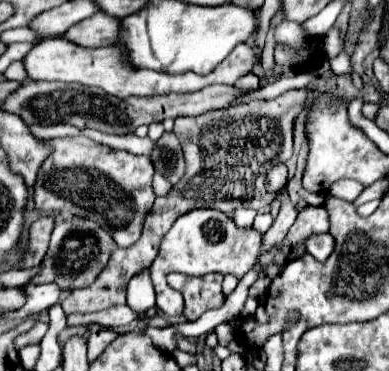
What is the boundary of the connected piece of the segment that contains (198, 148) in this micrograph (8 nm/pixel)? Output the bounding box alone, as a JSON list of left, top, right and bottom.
[63,90,307,312]

